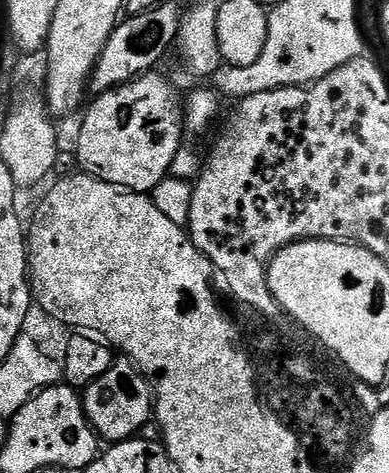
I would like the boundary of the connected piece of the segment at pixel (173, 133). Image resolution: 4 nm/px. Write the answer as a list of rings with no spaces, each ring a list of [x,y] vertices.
[[[149,72],[132,82],[97,95],[92,101],[92,107],[90,104],[83,111],[84,123],[80,126],[80,135],[74,147],[79,169],[111,185],[113,182],[122,182],[124,187],[145,187],[151,192],[160,181],[169,177],[168,169],[185,141],[186,110],[182,105],[182,94],[180,98],[179,92],[160,72]]]

